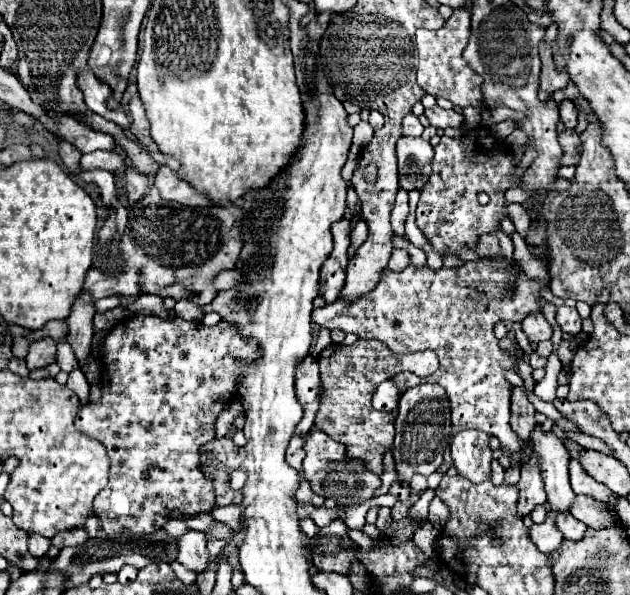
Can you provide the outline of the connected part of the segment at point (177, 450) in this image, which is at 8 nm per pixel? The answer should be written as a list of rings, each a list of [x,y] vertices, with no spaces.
[[[138,314],[138,316],[130,316],[118,324],[114,324],[114,328],[110,330],[110,334],[106,336],[106,344],[104,344],[104,368],[106,368],[106,384],[102,386],[102,398],[98,403],[89,403],[80,408],[74,426],[94,438],[100,440],[108,452],[110,458],[110,480],[108,486],[94,498],[94,512],[100,518],[116,518],[122,522],[122,526],[126,526],[128,530],[132,530],[134,534],[152,534],[154,530],[160,530],[164,520],[158,520],[160,516],[166,514],[166,510],[176,508],[182,514],[200,514],[206,512],[214,506],[214,488],[212,482],[200,472],[200,462],[198,462],[198,450],[202,444],[206,444],[206,440],[214,438],[214,420],[218,416],[218,412],[224,408],[224,404],[234,402],[238,398],[238,394],[234,394],[234,386],[236,386],[236,378],[238,374],[242,374],[242,370],[246,370],[246,362],[252,362],[254,358],[258,358],[258,346],[254,346],[254,342],[246,342],[246,338],[236,334],[236,328],[220,322],[218,326],[204,326],[202,322],[188,322],[182,318],[176,318],[174,322],[162,320],[154,314]]]

